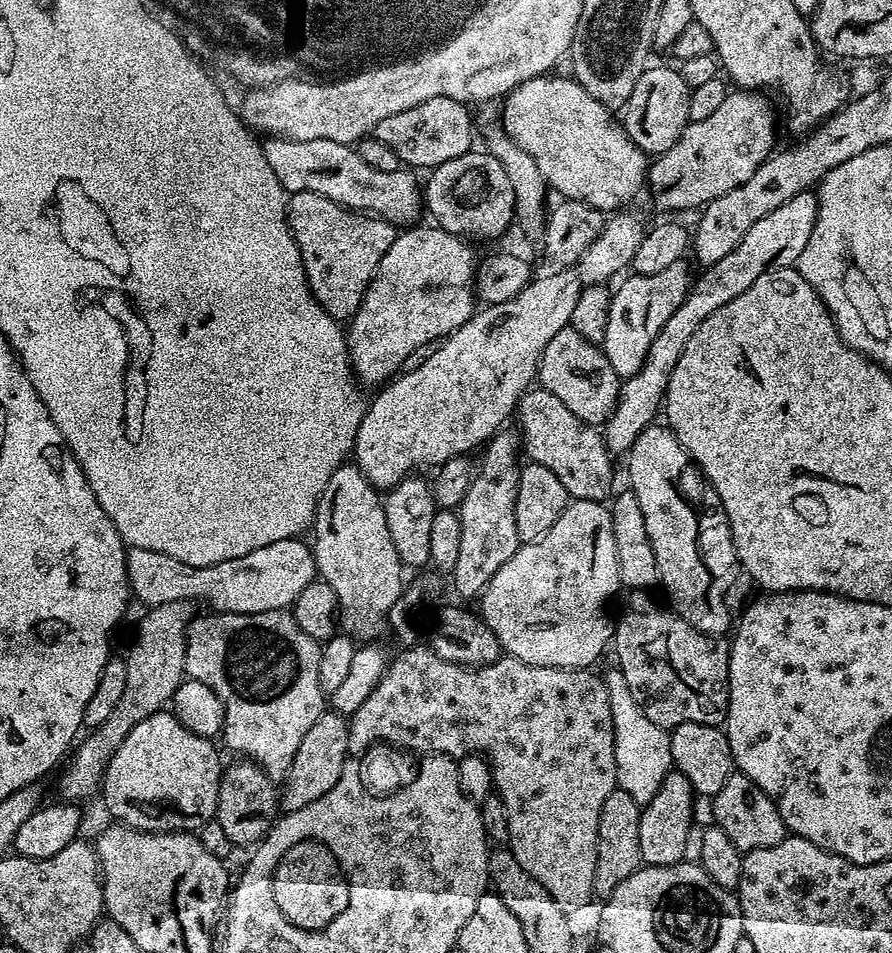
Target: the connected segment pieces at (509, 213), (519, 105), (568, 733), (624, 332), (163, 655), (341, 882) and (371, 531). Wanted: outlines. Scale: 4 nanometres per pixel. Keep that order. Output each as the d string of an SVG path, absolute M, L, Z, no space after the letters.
M473 150L458 158L450 158L450 162L442 162L437 168L431 169L427 176L428 185L423 185L422 200L426 212L436 219L433 220L435 227L455 236L481 236L484 240L492 240L514 224L514 186L510 186L510 178L506 170L502 170L502 162L498 162L491 152Z
M545 74L543 76L530 78L526 82L522 82L513 90L513 92L510 92L507 96L503 97L504 121L502 121L502 127L504 132L507 133L508 137L510 137L519 148L528 152L530 159L538 166L538 170L542 174L545 185L548 185L551 189L553 187L558 194L557 197L566 200L577 200L583 204L589 204L605 214L611 214L617 210L623 209L625 206L631 205L628 203L639 194L640 184L642 188L642 185L645 183L650 167L649 157L626 134L623 123L621 123L617 117L616 120L612 117L615 116L613 109L602 106L602 102L598 102L591 94L586 94L584 87L582 87L575 78L569 78L567 75L565 75L566 77L556 75L557 74Z
M431 647L424 648L408 648L405 652L400 652L397 656L391 657L388 668L384 672L383 678L378 682L378 686L374 686L374 690L370 690L370 698L366 698L366 702L362 702L362 706L358 706L358 710L348 720L348 754L349 757L358 758L372 744L385 743L394 744L398 748L411 750L416 754L431 754L433 752L442 752L446 756L453 759L460 759L470 753L479 753L485 757L491 765L492 783L495 791L502 798L502 802L506 806L506 822L510 822L510 834L508 835L507 847L512 849L514 858L518 858L518 863L526 869L526 874L530 874L530 878L542 882L542 886L549 895L551 892L594 892L594 862L598 858L598 850L596 843L598 842L598 814L602 810L602 802L606 802L606 798L616 787L616 759L614 758L614 718L610 714L610 694L606 690L603 679L599 675L595 676L595 671L587 668L555 668L554 666L530 666L526 662L522 662L518 658L504 654L500 659L495 660L492 664L487 664L481 668L465 668L463 664L455 664L454 662L446 662Z
M684 260L674 262L674 266L666 266L666 270L658 274L638 276L629 275L629 280L621 279L620 285L612 292L610 302L610 318L606 322L606 338L602 345L606 358L610 358L610 366L614 366L614 374L627 378L638 374L650 344L658 338L658 332L670 319L670 314L682 306L690 287L687 263Z
M190 600L153 604L149 607L146 618L142 618L142 622L135 625L136 637L124 656L126 690L118 701L117 708L111 712L110 718L106 718L100 728L91 729L87 733L88 737L85 735L67 757L63 765L64 773L60 776L61 801L81 802L80 800L94 795L95 792L97 795L104 783L106 766L110 758L114 758L114 750L118 750L118 746L126 742L126 734L130 734L130 730L134 730L134 726L138 726L142 718L150 718L150 714L161 711L171 701L174 690L178 690L178 686L186 678L184 663L188 625L194 619L192 608L194 604Z
M304 840L296 843L279 860L272 875L275 904L292 925L308 931L320 931L342 914L349 904L348 880L333 852L322 843Z
M345 462L326 482L320 501L316 507L314 533L316 541L311 541L312 557L316 559L319 579L325 580L338 598L338 624L347 635L360 642L376 642L384 631L389 631L390 617L395 604L399 605L405 591L404 572L398 550L394 550L394 541L390 539L390 529L386 527L386 510L381 493L362 474L355 463Z

